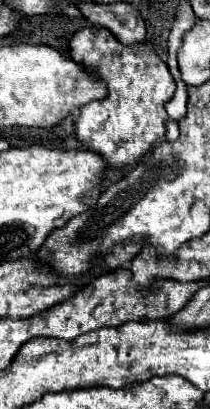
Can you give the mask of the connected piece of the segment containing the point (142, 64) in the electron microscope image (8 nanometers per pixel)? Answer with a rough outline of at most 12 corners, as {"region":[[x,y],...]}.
{"region":[[81,29],[71,57],[107,85],[77,141],[109,169],[165,137],[175,81],[151,43]]}

